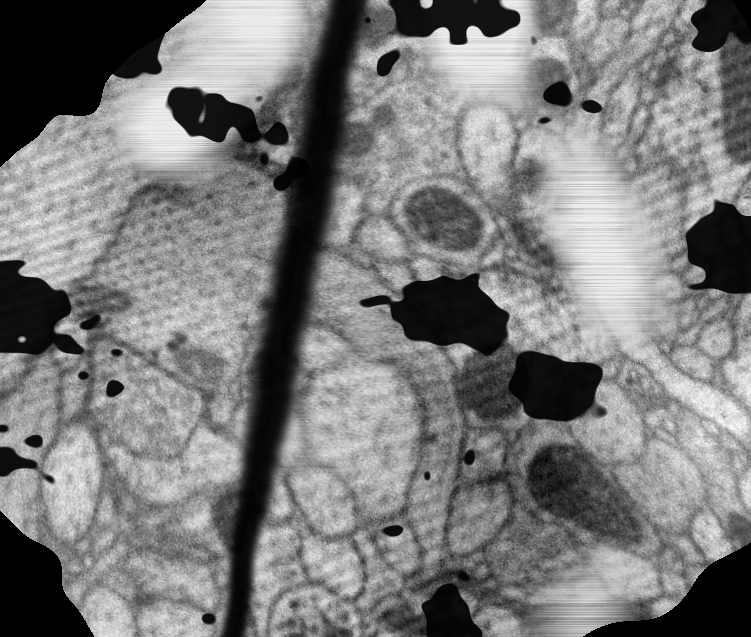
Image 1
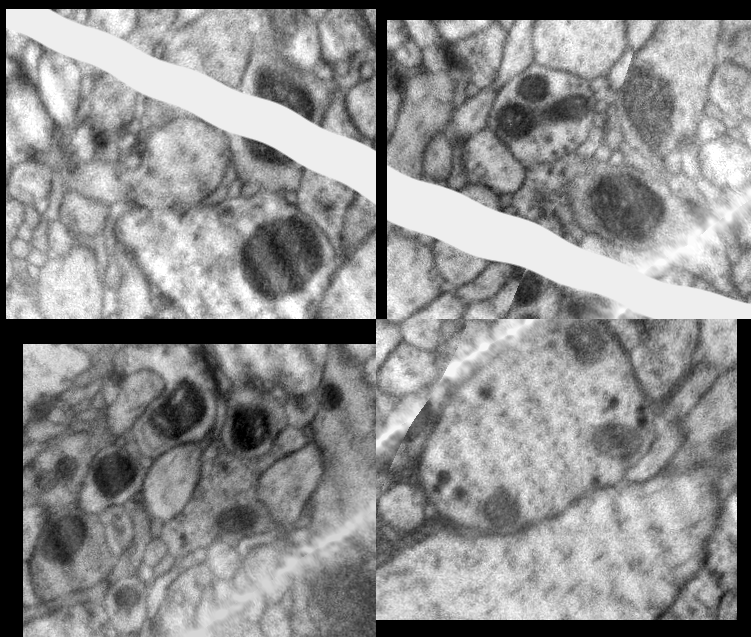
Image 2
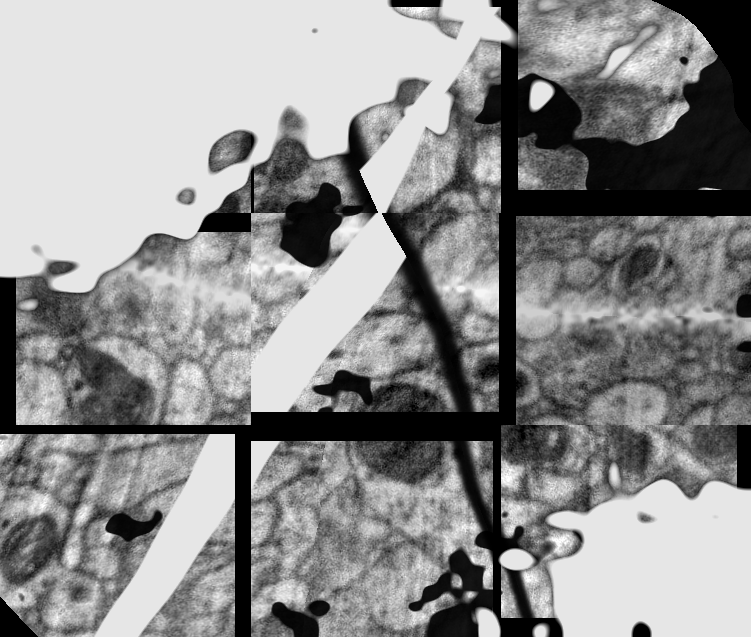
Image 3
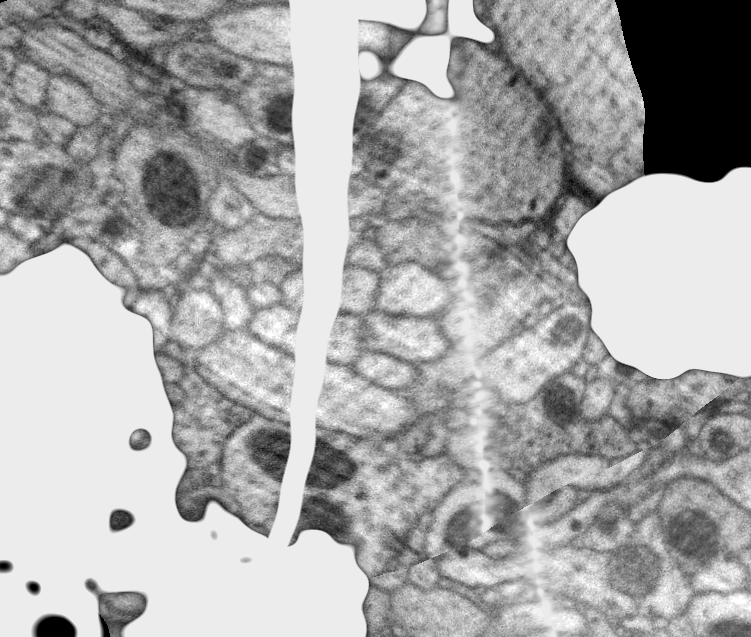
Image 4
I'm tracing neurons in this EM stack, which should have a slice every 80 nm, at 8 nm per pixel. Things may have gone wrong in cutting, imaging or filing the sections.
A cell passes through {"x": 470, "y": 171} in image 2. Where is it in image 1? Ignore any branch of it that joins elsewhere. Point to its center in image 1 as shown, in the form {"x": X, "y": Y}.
{"x": 340, "y": 565}

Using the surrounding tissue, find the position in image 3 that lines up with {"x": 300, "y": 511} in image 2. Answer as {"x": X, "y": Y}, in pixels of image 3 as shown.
{"x": 493, "y": 268}

